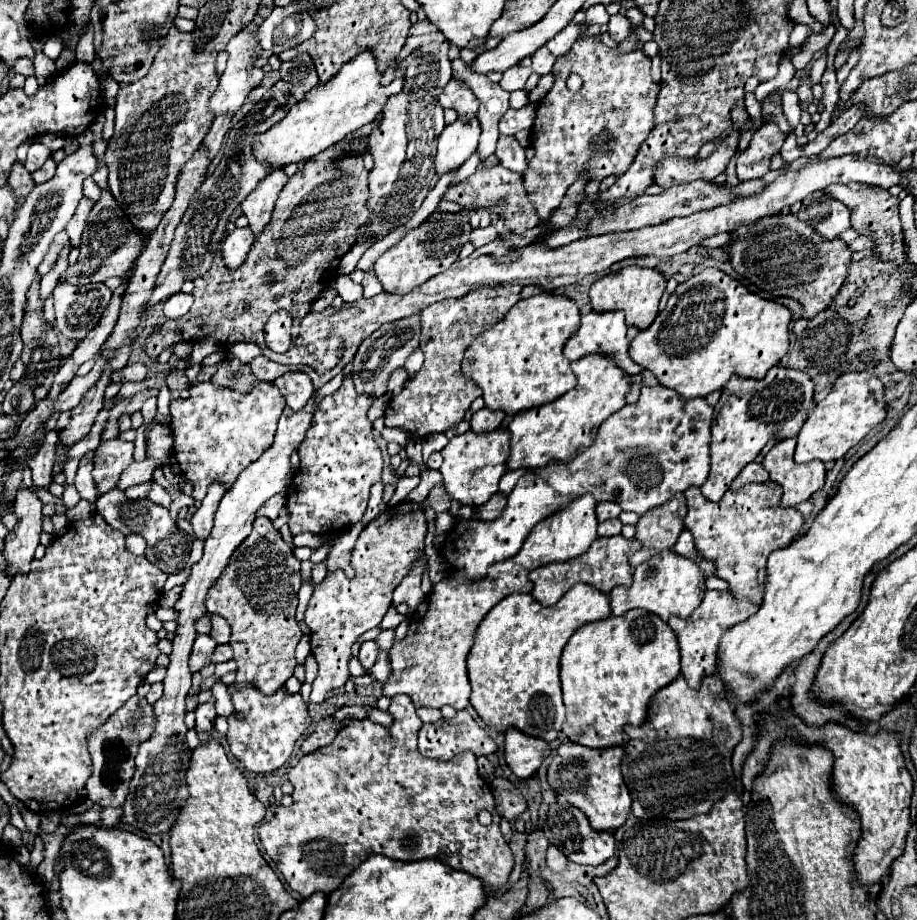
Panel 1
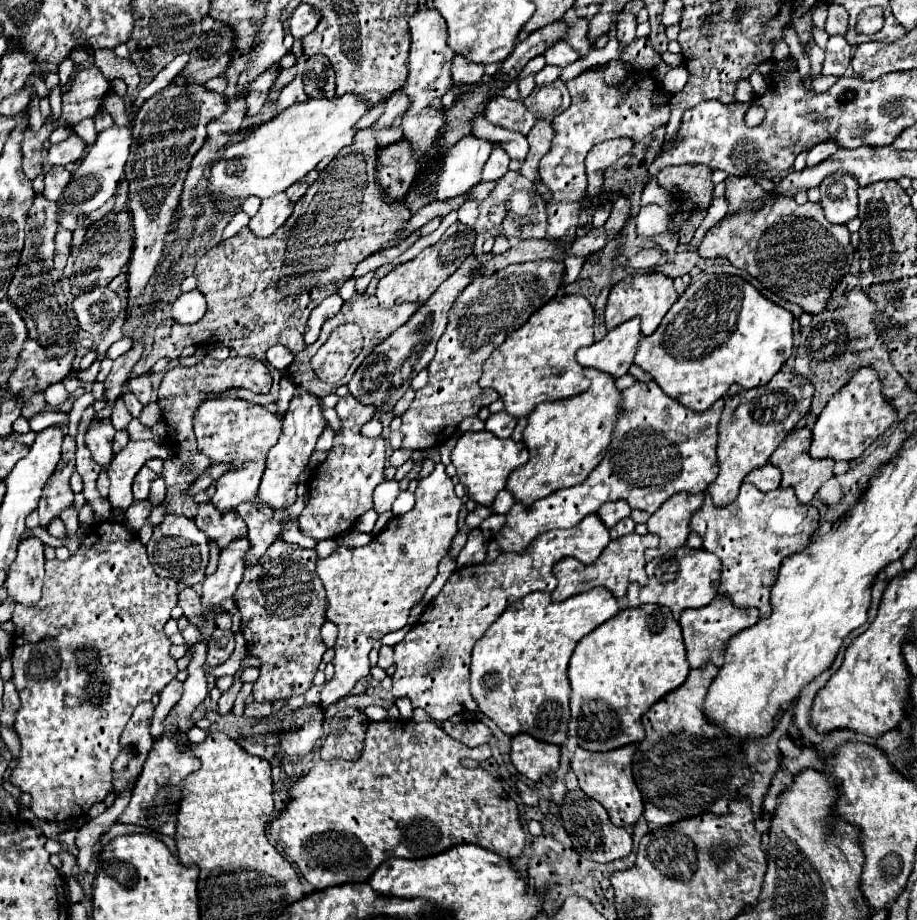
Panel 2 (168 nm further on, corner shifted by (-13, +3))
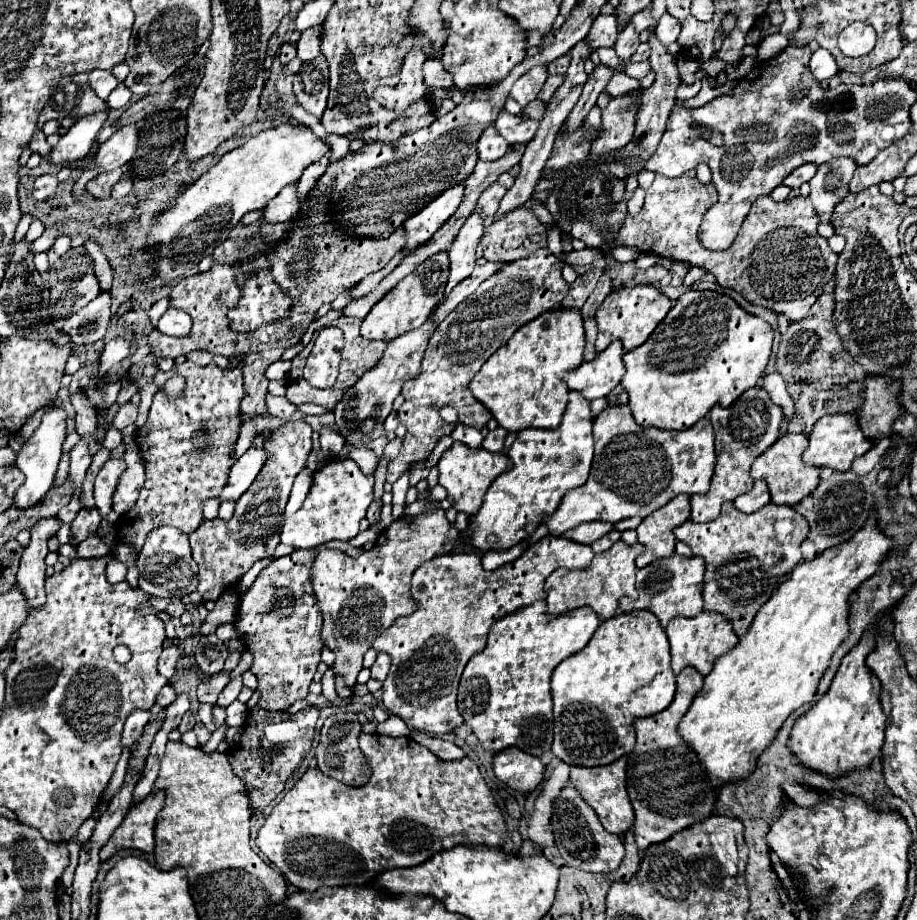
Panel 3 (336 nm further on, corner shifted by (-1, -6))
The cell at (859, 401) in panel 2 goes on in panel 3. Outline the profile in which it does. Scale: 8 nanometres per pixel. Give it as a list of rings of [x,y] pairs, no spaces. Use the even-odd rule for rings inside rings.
[[[847,413],[847,415],[827,415],[821,417],[819,423],[815,423],[813,433],[809,435],[809,447],[803,453],[803,461],[807,465],[817,465],[817,467],[831,467],[835,471],[849,471],[851,463],[865,455],[869,449],[873,447],[873,443],[863,435],[855,413]]]

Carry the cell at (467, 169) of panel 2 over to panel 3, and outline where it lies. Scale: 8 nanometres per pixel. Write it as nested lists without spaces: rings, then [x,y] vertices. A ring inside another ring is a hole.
[[[461,183],[457,187],[443,191],[443,195],[439,195],[439,199],[433,199],[419,213],[411,215],[403,223],[403,229],[407,231],[407,243],[403,247],[405,255],[411,255],[421,245],[425,245],[435,235],[435,231],[457,211],[457,207],[463,199],[463,189],[465,189],[465,185]]]

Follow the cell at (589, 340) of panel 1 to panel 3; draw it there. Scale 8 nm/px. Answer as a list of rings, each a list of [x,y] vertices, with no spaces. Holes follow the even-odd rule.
[[[613,341],[593,361],[567,373],[565,383],[571,391],[579,391],[587,401],[593,401],[597,397],[607,397],[619,385],[623,373],[623,345],[621,341]]]

